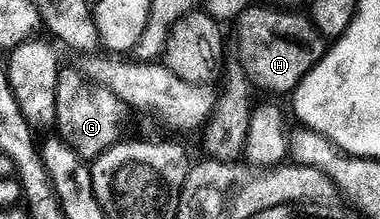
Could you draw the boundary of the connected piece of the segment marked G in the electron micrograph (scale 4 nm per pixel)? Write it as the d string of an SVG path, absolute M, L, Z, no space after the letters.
M64 68L57 79L57 119L55 129L63 142L78 157L88 163L94 163L102 153L124 140L123 132L133 116L132 110L113 91L93 83L78 68Z

